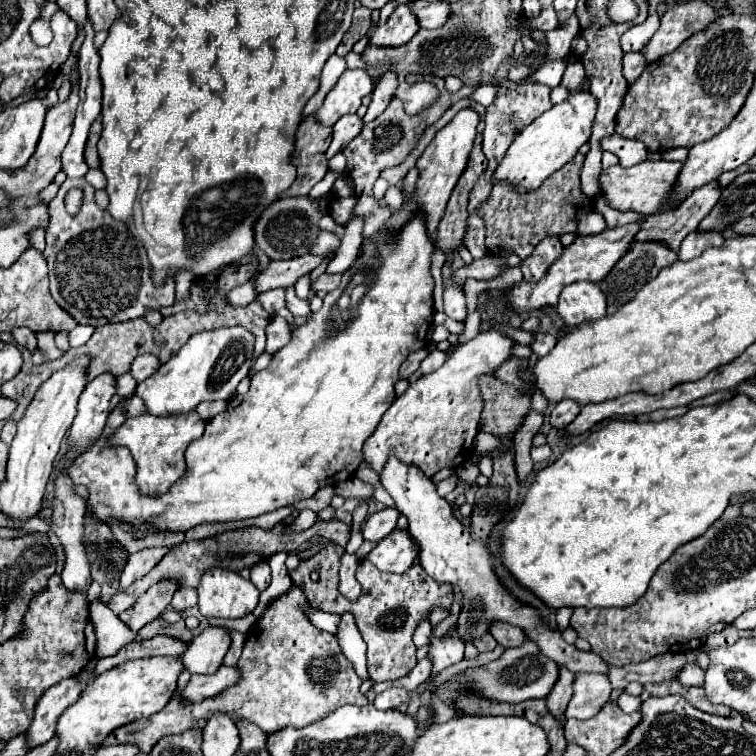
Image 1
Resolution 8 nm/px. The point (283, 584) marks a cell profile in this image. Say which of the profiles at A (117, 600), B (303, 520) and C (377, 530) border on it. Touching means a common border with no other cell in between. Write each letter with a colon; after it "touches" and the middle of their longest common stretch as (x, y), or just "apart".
A: touches (278, 552)
B: apart
C: apart

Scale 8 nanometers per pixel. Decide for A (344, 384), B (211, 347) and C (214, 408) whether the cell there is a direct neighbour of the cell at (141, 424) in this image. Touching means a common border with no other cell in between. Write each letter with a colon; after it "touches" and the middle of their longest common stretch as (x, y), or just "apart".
A: touches (136, 465)
B: touches (171, 416)
C: touches (199, 415)

